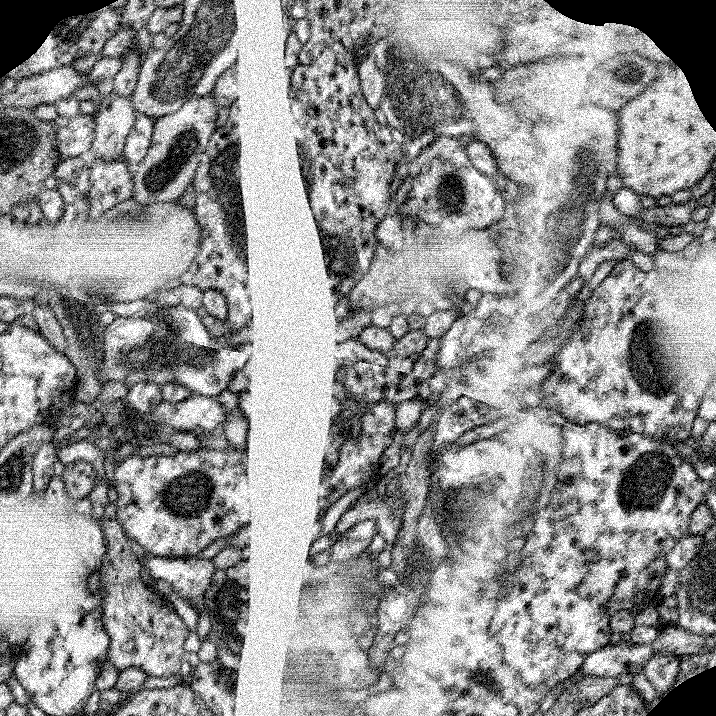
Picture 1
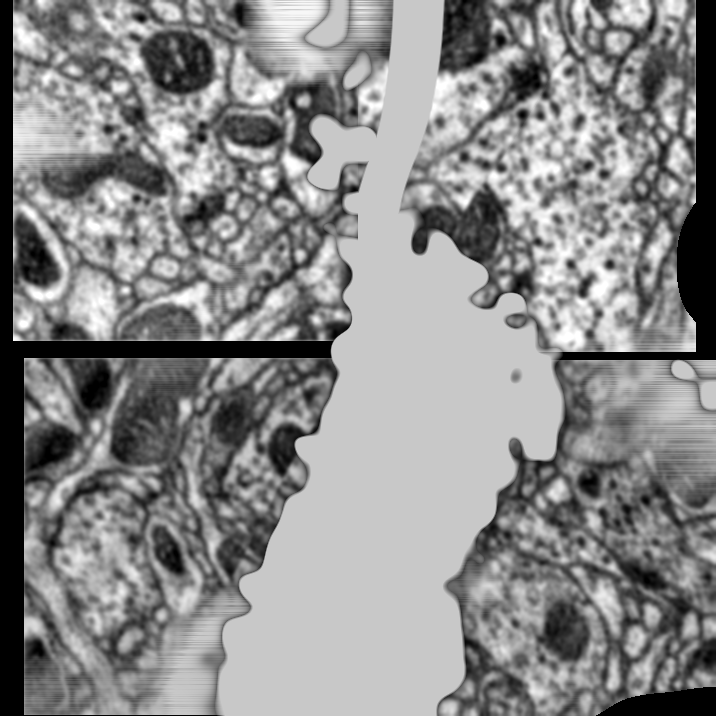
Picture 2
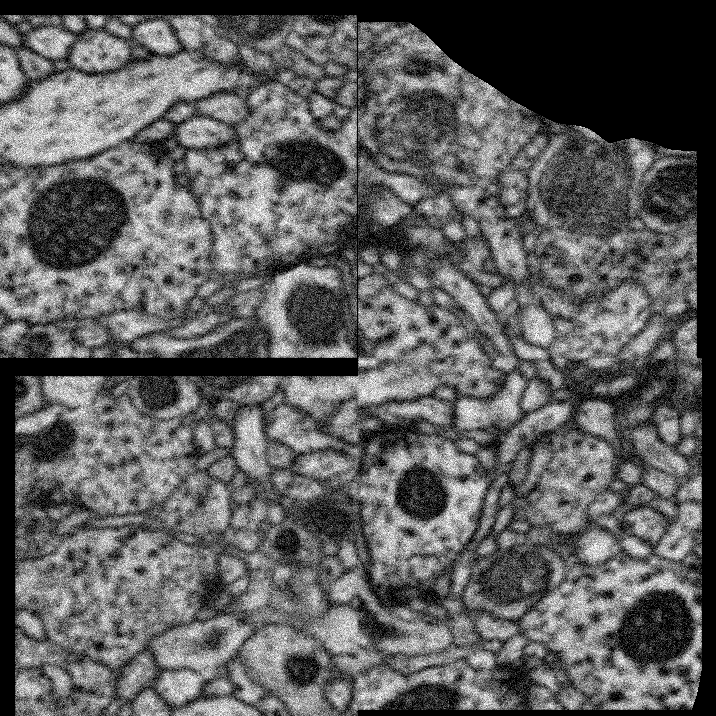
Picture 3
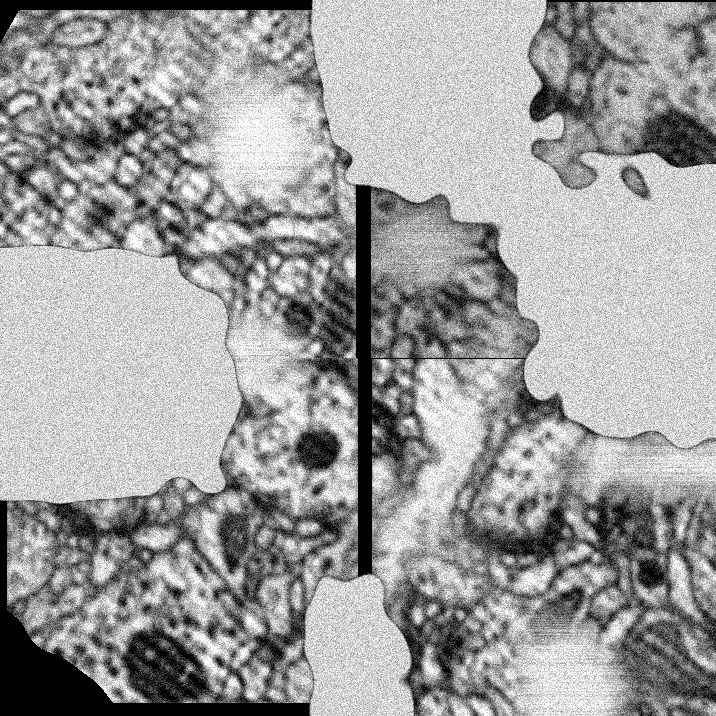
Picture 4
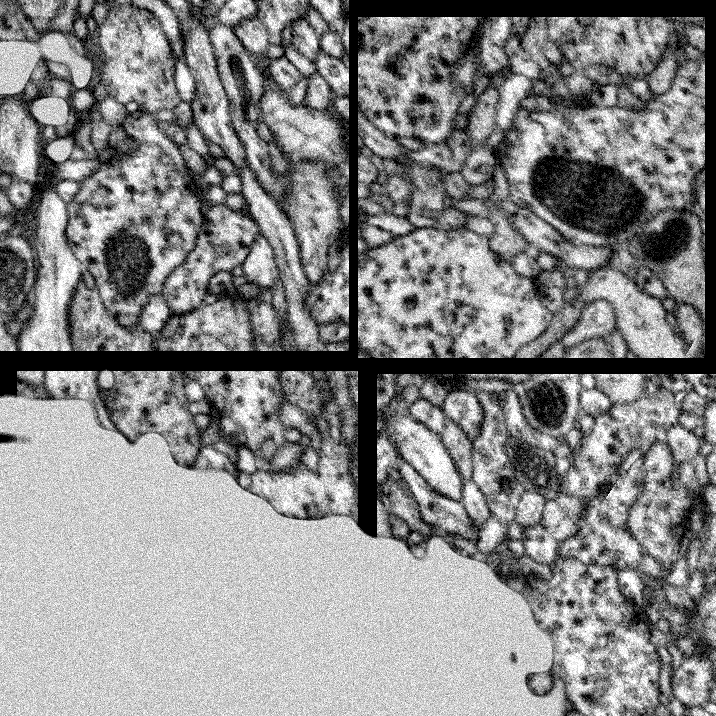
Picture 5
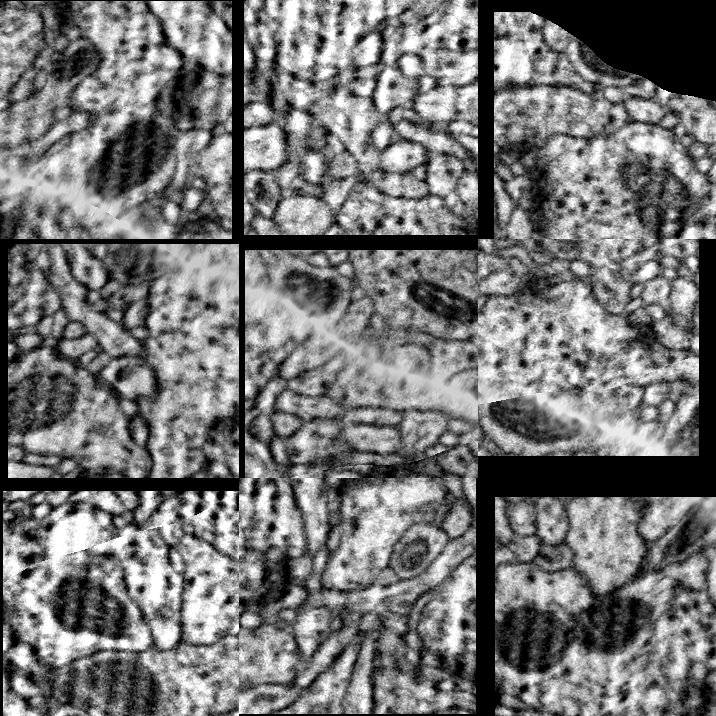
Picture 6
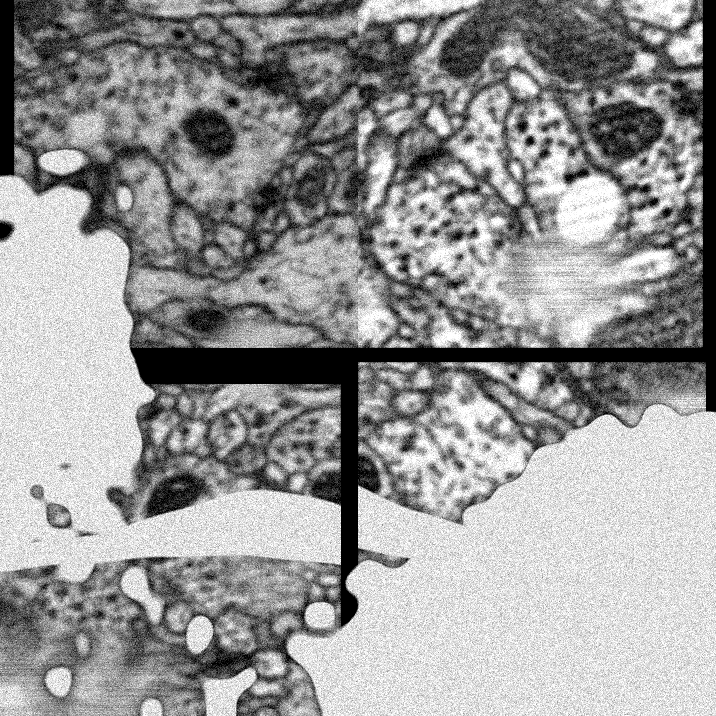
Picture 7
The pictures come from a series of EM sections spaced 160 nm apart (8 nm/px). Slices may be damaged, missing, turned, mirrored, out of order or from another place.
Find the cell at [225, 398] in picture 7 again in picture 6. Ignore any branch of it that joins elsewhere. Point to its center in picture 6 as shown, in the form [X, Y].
[419, 431]

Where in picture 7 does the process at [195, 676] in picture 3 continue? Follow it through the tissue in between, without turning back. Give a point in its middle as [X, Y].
[270, 662]

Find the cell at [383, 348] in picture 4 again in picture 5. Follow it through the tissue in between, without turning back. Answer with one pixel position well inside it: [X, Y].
[463, 406]

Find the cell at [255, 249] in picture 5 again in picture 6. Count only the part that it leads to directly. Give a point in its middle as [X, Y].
[102, 499]

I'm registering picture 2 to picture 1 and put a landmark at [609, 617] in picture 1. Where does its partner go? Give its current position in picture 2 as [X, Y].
[629, 194]

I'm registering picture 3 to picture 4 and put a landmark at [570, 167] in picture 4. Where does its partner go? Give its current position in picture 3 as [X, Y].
[72, 340]

